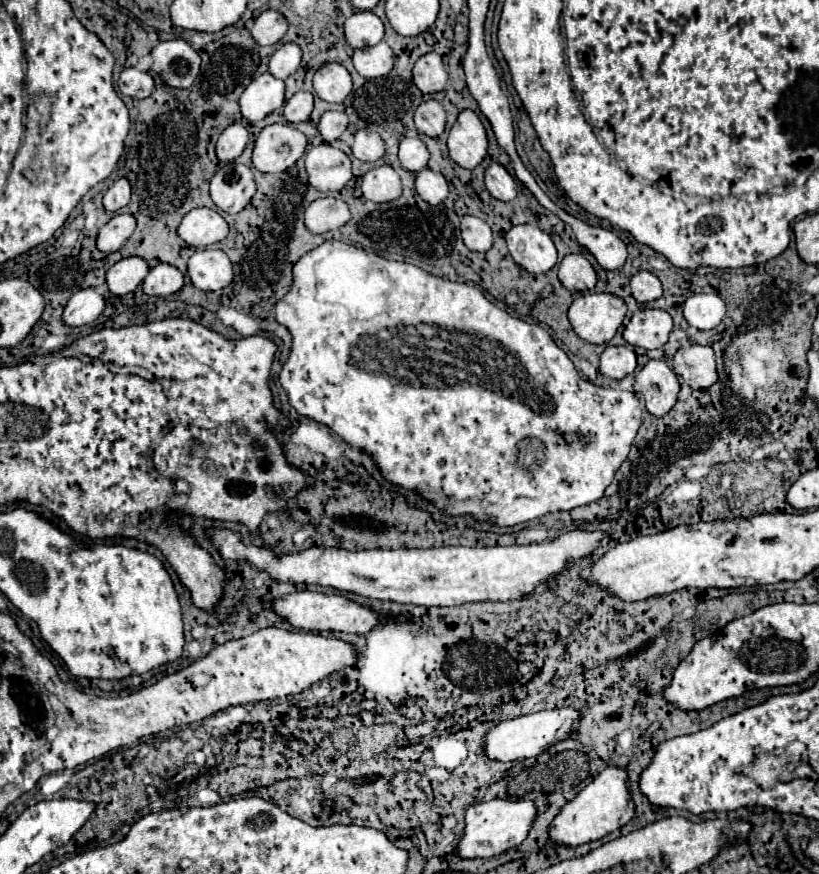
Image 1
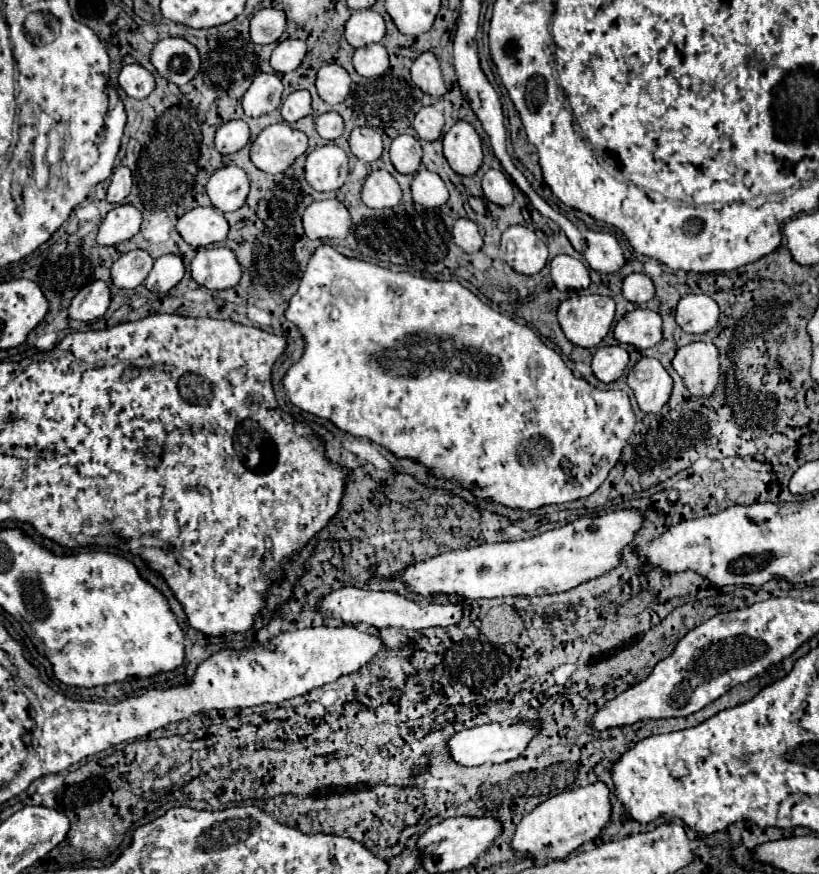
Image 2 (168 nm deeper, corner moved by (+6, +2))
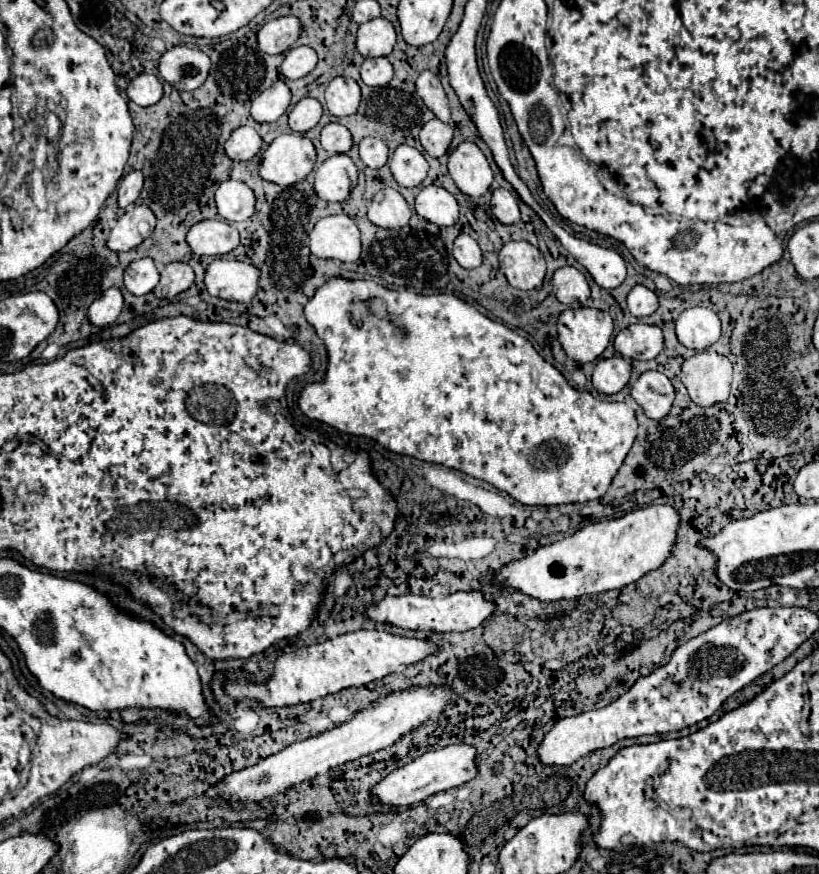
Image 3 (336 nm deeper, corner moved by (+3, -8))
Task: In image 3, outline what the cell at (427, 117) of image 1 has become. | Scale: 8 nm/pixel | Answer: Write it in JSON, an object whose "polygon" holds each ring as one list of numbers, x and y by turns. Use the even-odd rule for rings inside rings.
{"polygon":[[431,119,423,125,423,129,419,133,419,139,421,139,423,149,431,157,441,157,449,149,449,143,453,139,453,129,439,119]]}

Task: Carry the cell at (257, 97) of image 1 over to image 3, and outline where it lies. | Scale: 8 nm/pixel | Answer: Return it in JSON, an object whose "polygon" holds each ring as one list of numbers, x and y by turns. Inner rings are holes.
{"polygon":[[275,81,269,89,259,93,251,103,251,117,257,123,271,123,277,121,289,107,291,91,283,81]]}

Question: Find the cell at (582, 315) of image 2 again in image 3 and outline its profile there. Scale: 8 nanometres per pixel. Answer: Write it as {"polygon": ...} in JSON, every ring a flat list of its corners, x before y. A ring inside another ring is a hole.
{"polygon":[[567,309,559,315,557,333,567,357,587,363,595,361,607,349,613,335,613,319,599,309]]}

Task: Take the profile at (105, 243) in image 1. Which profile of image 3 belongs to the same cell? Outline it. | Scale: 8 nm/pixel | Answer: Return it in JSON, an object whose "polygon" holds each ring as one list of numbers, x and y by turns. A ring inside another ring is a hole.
{"polygon":[[131,205,117,219,111,235,107,239,107,247,111,251,131,251,141,241,145,241,155,229,155,215,145,205]]}

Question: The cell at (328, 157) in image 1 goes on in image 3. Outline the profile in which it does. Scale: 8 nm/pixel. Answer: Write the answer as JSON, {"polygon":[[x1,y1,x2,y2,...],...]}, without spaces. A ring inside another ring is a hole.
{"polygon":[[333,155,315,171,315,193,331,203,345,201,357,183,357,167,347,155]]}

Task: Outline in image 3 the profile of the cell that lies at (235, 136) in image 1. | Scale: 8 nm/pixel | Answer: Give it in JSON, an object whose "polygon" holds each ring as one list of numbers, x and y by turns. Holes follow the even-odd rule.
{"polygon":[[239,127,231,133,225,145,225,153,233,161,249,161,261,149,261,137,253,127]]}

